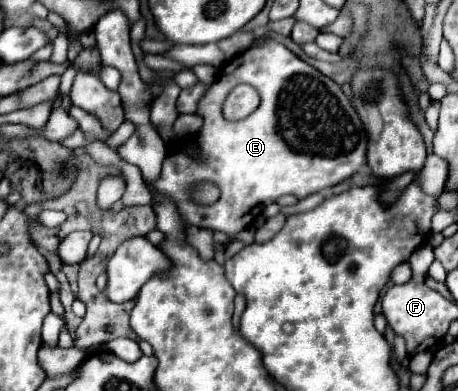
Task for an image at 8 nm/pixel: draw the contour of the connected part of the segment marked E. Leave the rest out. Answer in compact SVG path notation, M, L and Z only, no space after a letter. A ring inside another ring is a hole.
M267 39L261 47L247 49L245 53L237 55L229 65L225 65L221 69L221 77L209 87L205 97L201 99L197 115L201 115L205 121L197 135L203 159L193 161L185 153L169 153L167 161L163 163L161 179L147 187L151 191L161 191L167 197L175 199L179 211L191 225L221 231L229 237L229 243L235 239L239 231L249 227L261 215L261 211L277 197L293 195L301 201L311 193L319 193L349 179L367 163L367 133L343 89L333 79L329 79L309 63L301 61L285 45L273 39ZM239 83L253 85L259 91L261 105L247 119L231 123L221 115L221 105L227 93ZM205 181L215 183L219 187L221 197L217 199L217 203L199 205L193 201L195 187Z

